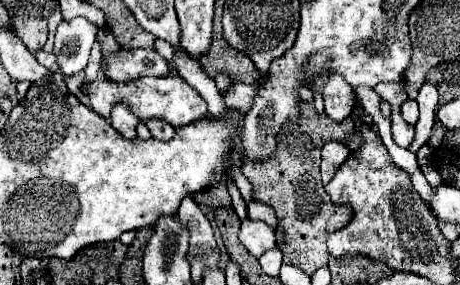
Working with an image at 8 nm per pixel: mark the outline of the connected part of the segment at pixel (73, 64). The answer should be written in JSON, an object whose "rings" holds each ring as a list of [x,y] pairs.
{"rings":[[[73,18],[69,22],[59,24],[53,52],[65,76],[73,76],[85,70],[91,46],[95,42],[95,32],[95,24],[85,18]]]}

